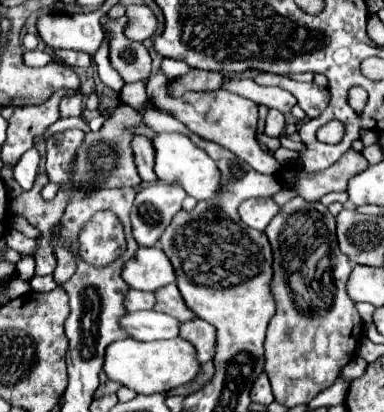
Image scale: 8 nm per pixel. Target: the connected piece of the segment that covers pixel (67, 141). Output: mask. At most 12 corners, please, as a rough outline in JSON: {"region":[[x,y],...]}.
{"region":[[78,128],[46,140],[46,172],[68,182],[72,158],[84,140]]}

